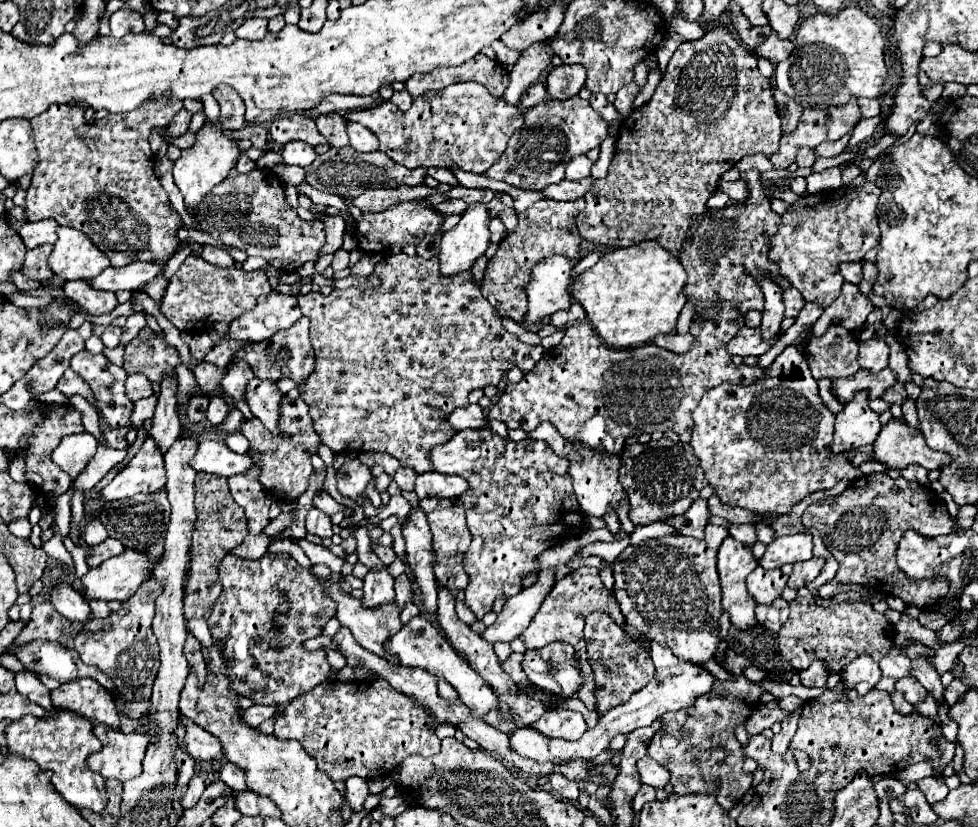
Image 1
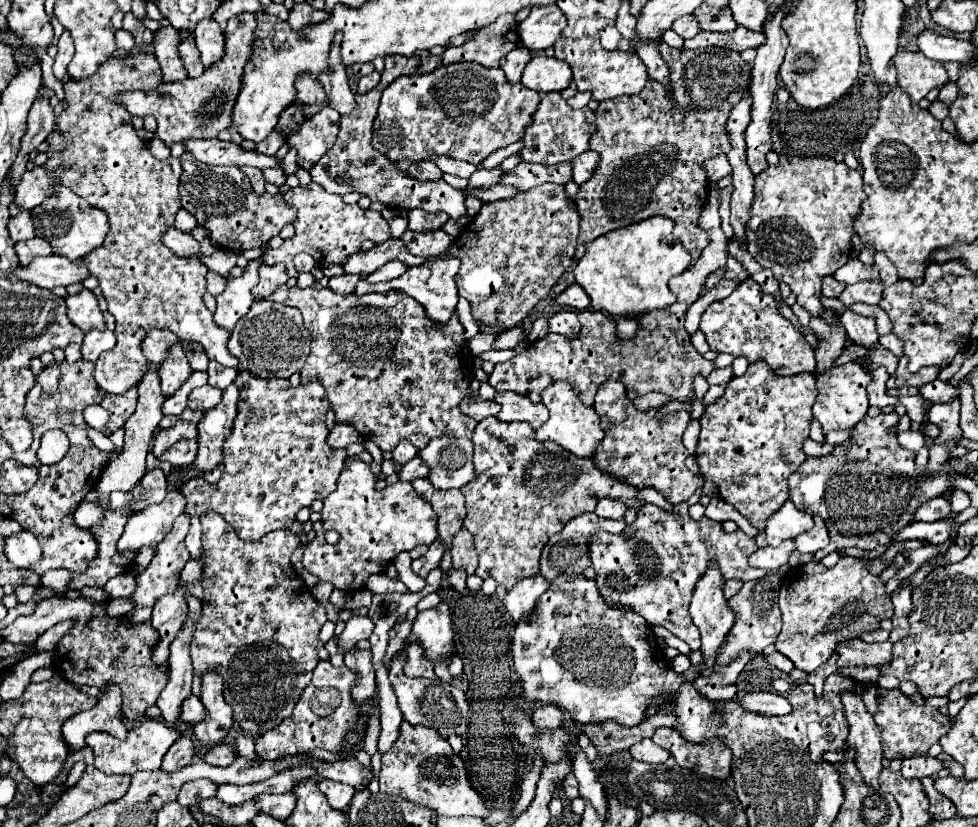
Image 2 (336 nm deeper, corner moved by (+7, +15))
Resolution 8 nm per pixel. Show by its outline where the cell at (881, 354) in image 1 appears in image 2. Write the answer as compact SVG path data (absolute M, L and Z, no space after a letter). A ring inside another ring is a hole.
M846 311L844 315L840 315L840 323L844 325L852 343L862 345L862 347L878 345L878 333L876 333L872 317L864 317L854 311Z

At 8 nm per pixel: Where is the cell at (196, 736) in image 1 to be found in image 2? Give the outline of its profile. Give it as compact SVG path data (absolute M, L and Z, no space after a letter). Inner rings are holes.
M180 591L156 601L152 611L152 627L156 629L156 633L160 633L156 649L152 649L156 665L168 665L168 645L174 641L184 619L186 619L186 601Z

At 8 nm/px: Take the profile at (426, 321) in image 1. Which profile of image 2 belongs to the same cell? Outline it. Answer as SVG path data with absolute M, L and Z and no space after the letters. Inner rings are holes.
M318 283L306 289L282 285L268 299L302 311L304 325L312 333L312 349L300 371L302 383L308 385L316 381L324 385L336 423L352 425L382 451L392 451L402 439L408 439L416 449L424 449L434 437L472 437L476 421L458 411L458 403L468 395L470 379L474 379L472 355L458 313L452 315L448 325L432 325L432 321L424 317L424 309L420 309L412 297L396 289L386 295L340 295Z

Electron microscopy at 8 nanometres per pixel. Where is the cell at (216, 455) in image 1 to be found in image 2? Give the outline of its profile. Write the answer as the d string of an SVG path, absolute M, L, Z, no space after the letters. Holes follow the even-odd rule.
M188 439L188 441L178 441L170 449L166 449L160 459L168 461L172 467L182 467L182 465L192 463L196 453L198 453L198 441L196 439Z

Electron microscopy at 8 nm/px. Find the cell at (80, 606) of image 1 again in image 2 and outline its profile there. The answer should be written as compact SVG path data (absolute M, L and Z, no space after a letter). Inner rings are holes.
M22 531L18 535L12 535L6 539L6 557L16 567L28 569L40 561L40 545L32 533Z

